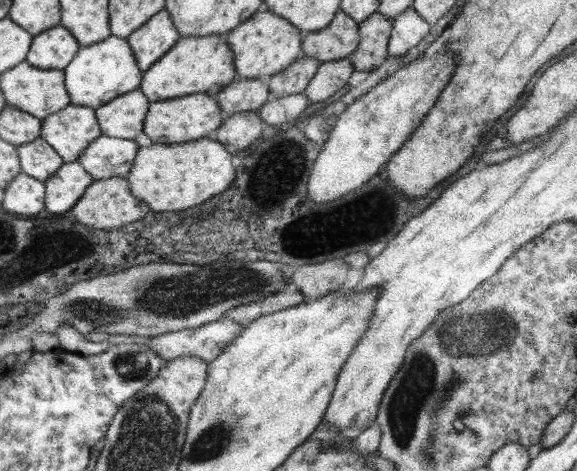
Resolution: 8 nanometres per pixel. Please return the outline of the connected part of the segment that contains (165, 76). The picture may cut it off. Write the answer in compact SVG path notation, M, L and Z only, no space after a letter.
M213 34L207 37L182 37L178 45L165 54L152 69L144 74L141 89L158 102L196 93L217 95L239 78L236 53L228 34Z

